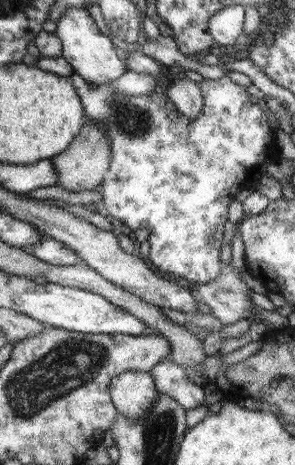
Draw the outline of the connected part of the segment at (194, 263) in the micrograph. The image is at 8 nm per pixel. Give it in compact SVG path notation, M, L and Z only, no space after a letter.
M76 73L68 78L81 95L87 119L102 126L110 136L113 157L100 189L110 217L128 225L132 232L144 227L150 230L148 257L162 275L185 279L192 287L214 282L220 276L222 229L228 205L238 191L250 191L264 177L266 165L270 163L268 141L270 153L274 151L274 135L264 111L250 101L246 87L230 79L229 74L216 80L205 79L204 109L191 120L179 112L168 92L163 94L157 90L152 94L130 95L115 92L108 85L90 89L88 81Z

